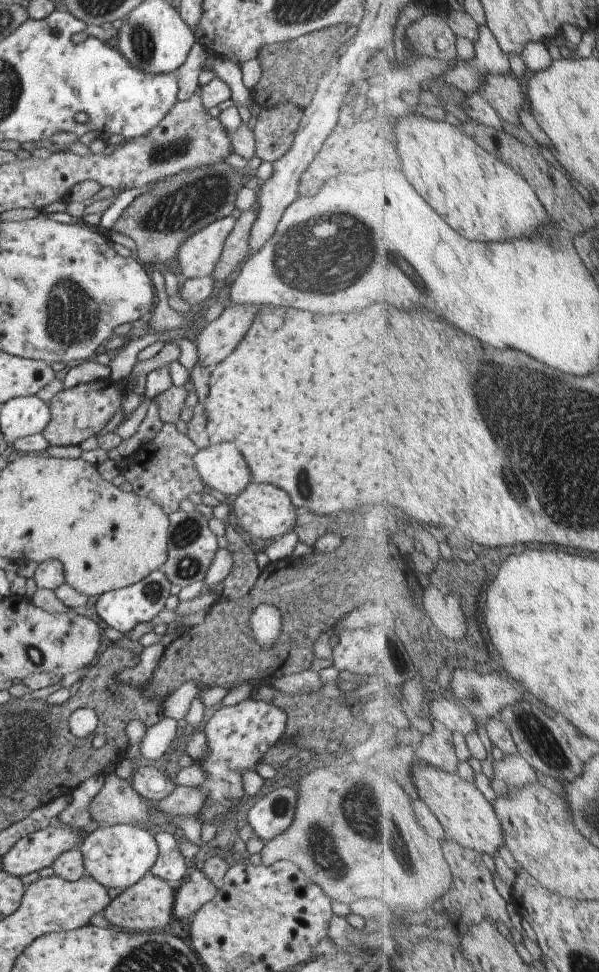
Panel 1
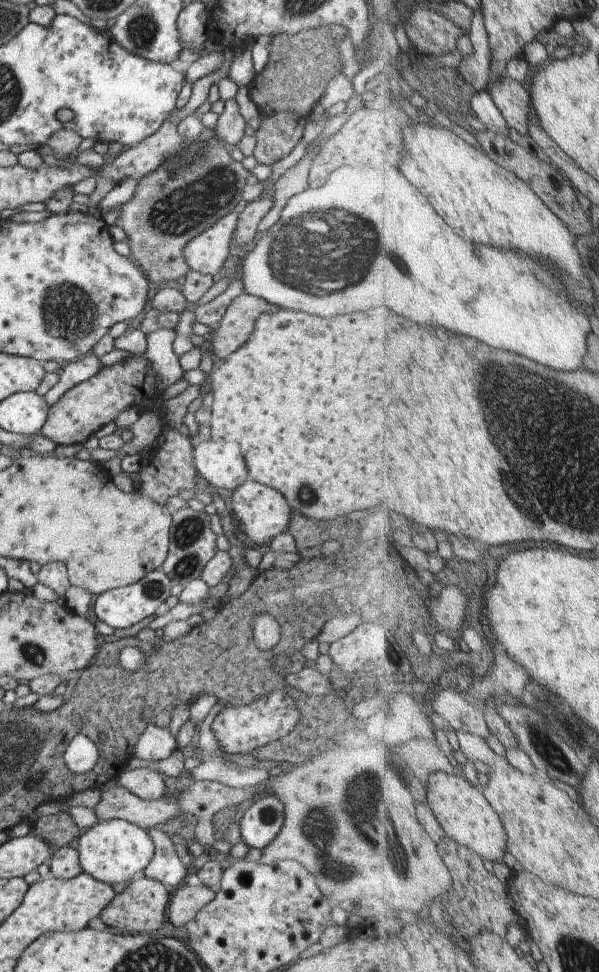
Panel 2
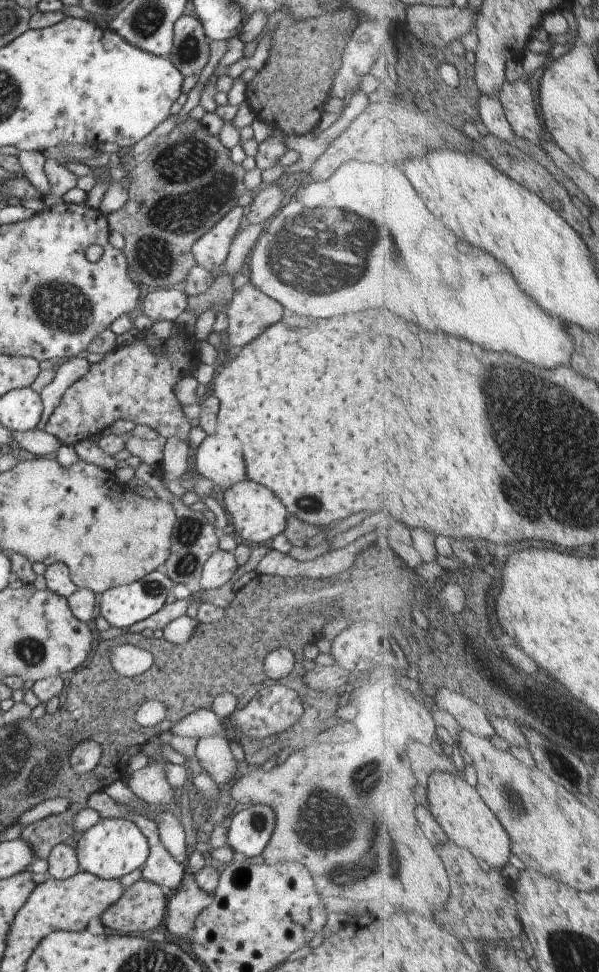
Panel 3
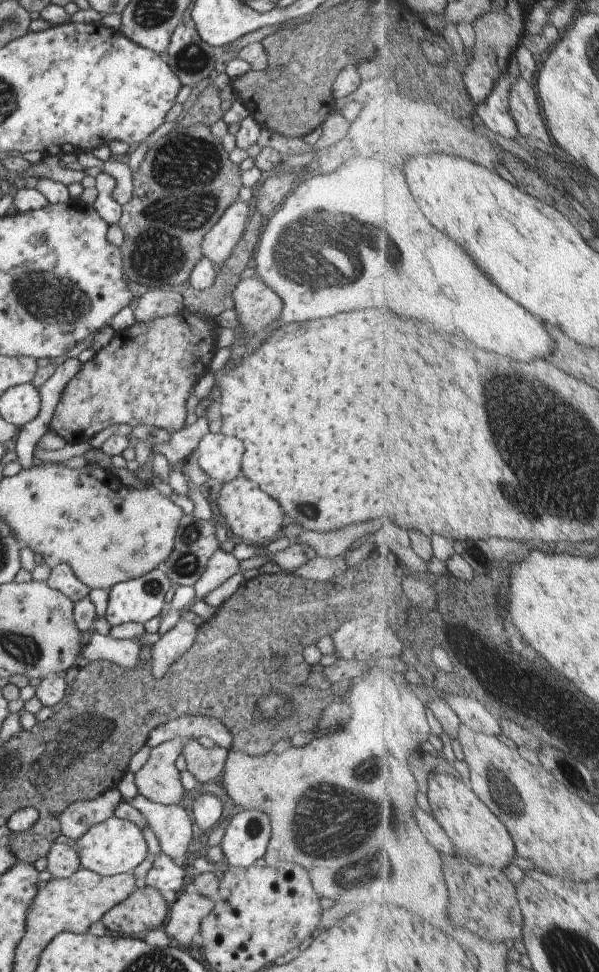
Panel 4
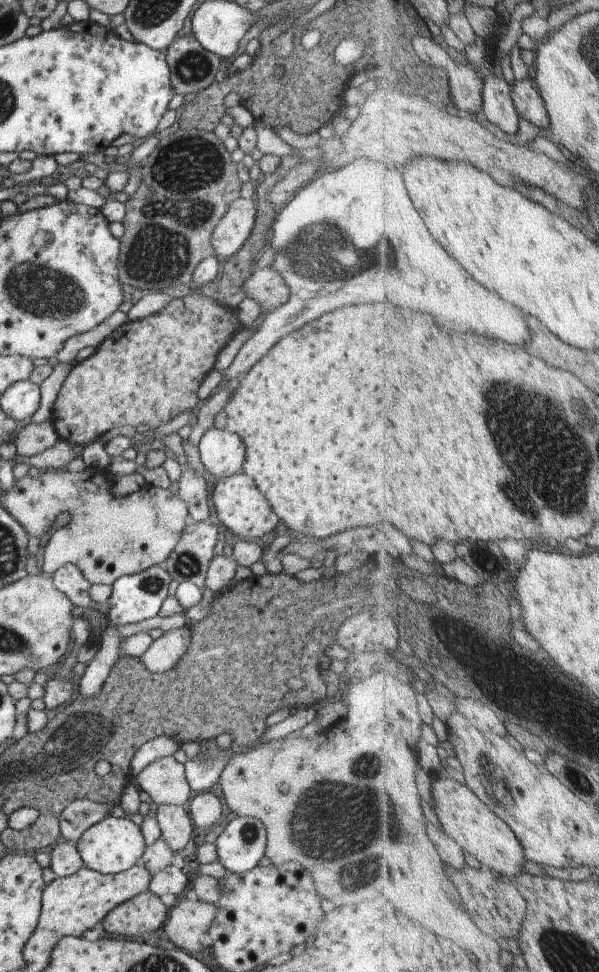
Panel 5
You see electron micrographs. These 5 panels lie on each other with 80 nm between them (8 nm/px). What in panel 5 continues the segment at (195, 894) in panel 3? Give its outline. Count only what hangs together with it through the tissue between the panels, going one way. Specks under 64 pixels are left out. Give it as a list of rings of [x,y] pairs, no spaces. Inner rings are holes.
[[[181,897],[169,910],[161,935],[170,946],[174,944],[190,955],[199,953],[205,948],[201,945],[201,936],[208,934],[207,928],[211,926],[215,912],[215,905]]]

